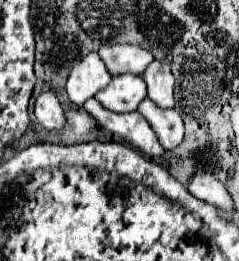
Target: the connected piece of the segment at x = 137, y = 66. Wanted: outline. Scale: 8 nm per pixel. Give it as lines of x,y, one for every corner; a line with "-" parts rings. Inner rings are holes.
104,44
98,50
98,54
112,76
124,74
124,72
142,74
146,66
154,60
148,50
132,44

